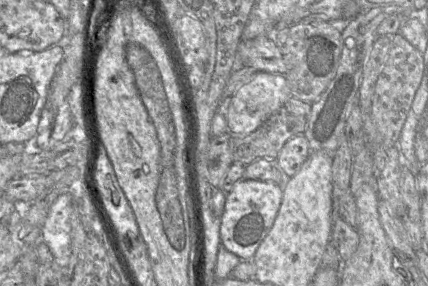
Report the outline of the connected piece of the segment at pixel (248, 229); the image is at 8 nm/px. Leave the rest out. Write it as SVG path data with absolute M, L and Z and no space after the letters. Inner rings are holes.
M243 178L226 194L220 223L221 245L241 260L251 260L275 221L283 189L274 182Z

